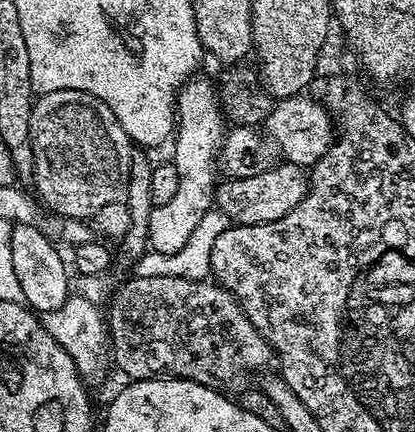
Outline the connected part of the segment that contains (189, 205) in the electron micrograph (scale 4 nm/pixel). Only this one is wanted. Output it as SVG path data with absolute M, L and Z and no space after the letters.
M190 77L177 92L175 108L175 138L172 140L171 162L179 173L179 190L167 205L151 209L149 222L149 245L158 255L174 255L187 245L191 229L203 221L203 217L214 206L215 192L219 182L217 153L225 138L227 120L217 102L215 83L209 79Z

